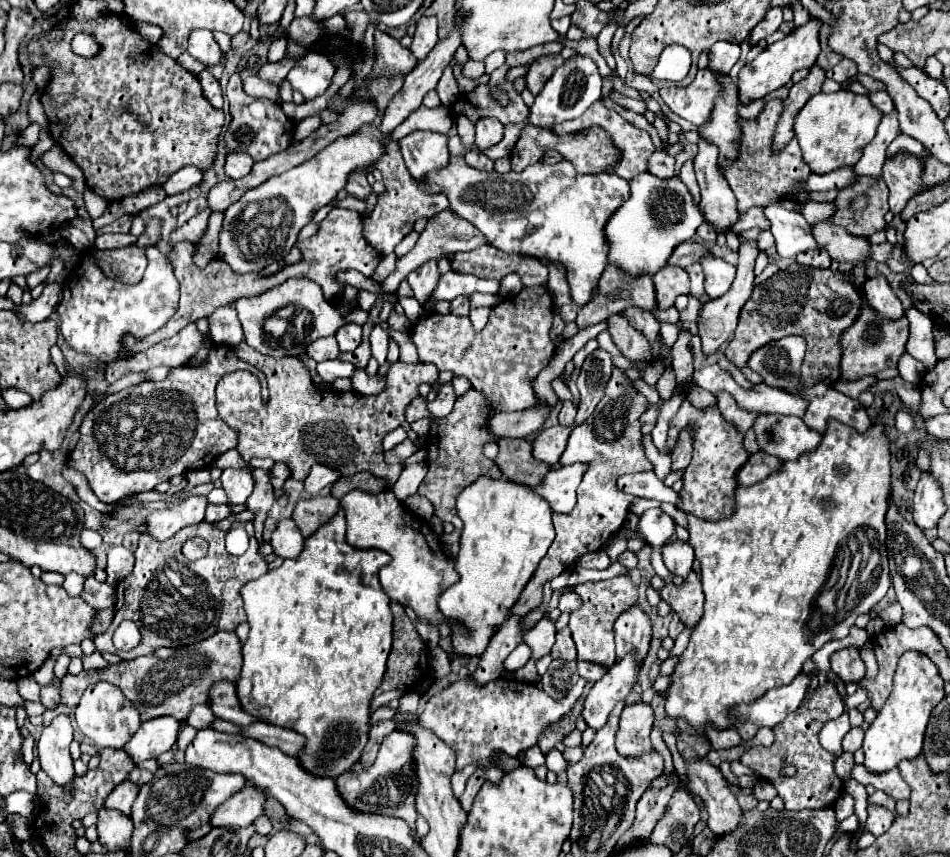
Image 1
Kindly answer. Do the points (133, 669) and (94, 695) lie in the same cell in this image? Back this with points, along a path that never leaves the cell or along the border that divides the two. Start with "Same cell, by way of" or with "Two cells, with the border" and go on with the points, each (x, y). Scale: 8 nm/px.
Two cells, with the border (74, 707), (77, 707), (78, 701), (87, 689), (87, 686), (105, 681), (113, 686), (117, 686), (129, 702), (134, 702), (142, 723)

